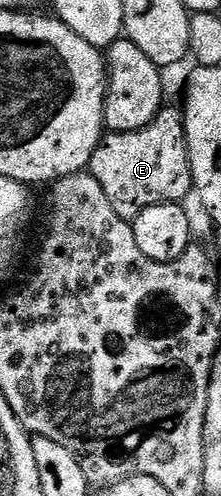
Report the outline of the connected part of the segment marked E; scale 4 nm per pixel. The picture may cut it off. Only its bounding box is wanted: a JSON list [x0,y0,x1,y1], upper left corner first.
[88,105,194,220]

